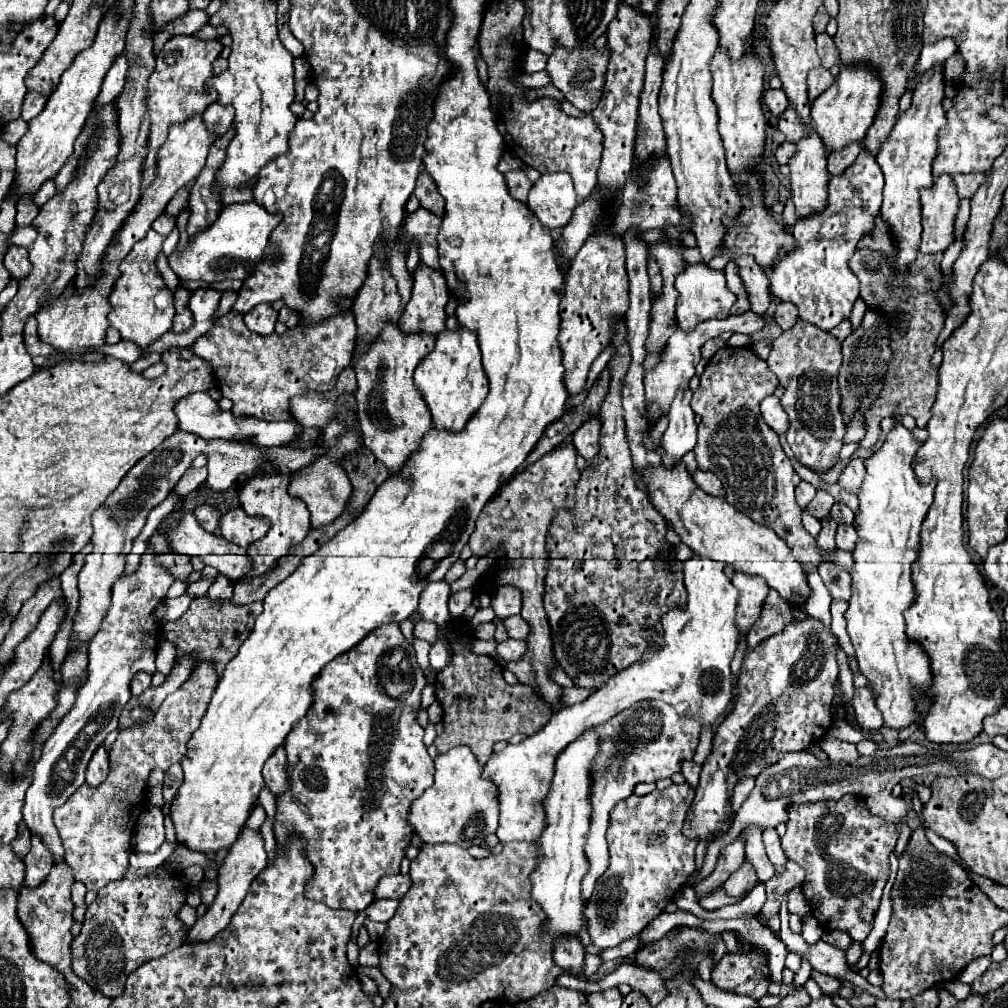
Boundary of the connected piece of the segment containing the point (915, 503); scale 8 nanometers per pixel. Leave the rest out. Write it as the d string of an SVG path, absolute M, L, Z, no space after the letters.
M900 423L894 425L892 433L888 433L884 445L866 459L866 479L862 483L860 499L860 513L856 517L856 531L858 543L854 549L854 567L852 575L852 597L848 601L846 621L848 621L848 635L856 649L856 661L862 675L868 679L870 691L876 695L876 705L882 711L884 727L890 729L904 729L908 725L920 725L926 713L932 707L932 699L924 691L932 685L932 667L930 657L922 649L918 641L910 641L906 637L906 621L904 609L912 605L916 599L916 589L912 585L912 563L918 559L920 553L920 525L932 505L934 497L934 481L928 485L920 485L914 471L912 459L918 451L920 441L912 437L912 433L902 427Z

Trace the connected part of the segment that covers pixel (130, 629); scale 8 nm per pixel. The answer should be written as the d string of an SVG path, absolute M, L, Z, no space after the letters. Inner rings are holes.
M148 545L146 553L148 555L140 557L140 565L134 573L120 575L112 585L112 603L106 611L106 617L102 619L100 631L90 639L88 681L78 691L70 713L62 717L58 729L54 729L54 733L48 737L42 755L32 769L32 783L26 791L28 799L24 799L22 815L26 825L50 847L56 861L64 857L64 849L52 823L54 809L84 783L86 765L92 753L98 745L102 745L106 735L118 727L122 707L130 699L130 681L134 673L156 671L154 659L162 635L162 625L156 621L156 607L166 599L174 577L170 577L168 569L162 569L158 557L154 557L156 551L152 545Z

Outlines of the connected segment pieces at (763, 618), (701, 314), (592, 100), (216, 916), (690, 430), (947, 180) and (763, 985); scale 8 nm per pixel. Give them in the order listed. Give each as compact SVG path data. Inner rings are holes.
M770 591L766 601L764 601L764 607L762 607L762 613L760 613L760 621L750 629L746 641L748 641L748 647L754 649L760 641L776 635L776 633L782 633L790 623L794 621L806 621L808 615L802 611L802 609L796 609L792 611L790 605L786 605L776 591Z
M706 263L686 265L686 271L676 277L674 287L678 291L676 319L678 319L678 327L682 331L692 331L698 323L708 321L708 319L726 319L726 317L730 317L730 309L736 301L736 295L726 289L724 273L706 267Z
M556 47L554 53L548 57L548 63L546 63L546 71L550 73L552 77L552 83L564 93L564 97L580 111L588 113L592 111L598 101L600 101L600 95L602 95L602 87L604 87L604 71L606 71L606 63L608 63L608 57L610 57L610 51L608 47L602 47L602 49L590 49L590 51L566 51L562 47Z
M244 827L238 841L230 847L220 871L218 871L218 895L214 899L214 903L210 905L210 909L206 911L206 915L202 919L198 919L194 923L194 927L188 931L188 941L208 941L212 939L216 933L220 933L228 923L230 923L230 917L236 913L236 909L240 907L242 899L246 897L248 893L248 887L250 883L258 877L258 873L268 865L268 855L266 855L266 849L264 849L264 839L262 839L262 833L260 829L250 829L250 827Z
M692 391L678 393L670 411L668 411L668 429L662 437L662 461L666 467L680 461L696 445L696 421L694 411L690 409Z
M940 177L932 189L922 189L922 255L944 253L954 243L954 221L960 209L960 199L952 177Z
M756 949L740 955L726 953L726 957L716 963L712 971L712 981L726 991L760 999L768 993L770 985L768 959Z

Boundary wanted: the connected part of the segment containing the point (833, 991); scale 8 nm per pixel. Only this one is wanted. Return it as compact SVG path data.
M812 971L812 979L818 981L820 989L822 989L826 995L838 995L838 991L840 991L840 987L842 987L842 983L840 983L838 979L828 977L828 975L822 975L822 973L818 973L818 971Z

